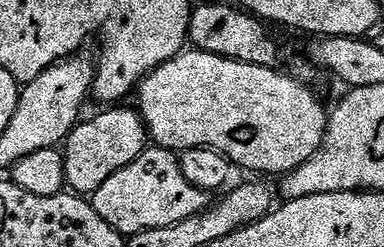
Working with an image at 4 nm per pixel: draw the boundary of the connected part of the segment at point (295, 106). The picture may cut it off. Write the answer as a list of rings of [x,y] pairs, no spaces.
[[[185,50],[158,69],[149,71],[138,88],[138,110],[148,128],[151,142],[168,151],[189,151],[195,147],[208,147],[225,155],[228,162],[248,171],[261,171],[264,175],[283,177],[289,171],[298,171],[324,144],[328,128],[329,112],[324,111],[320,99],[308,87],[303,87],[288,75],[279,75],[279,70],[243,63],[212,55],[208,51]]]

